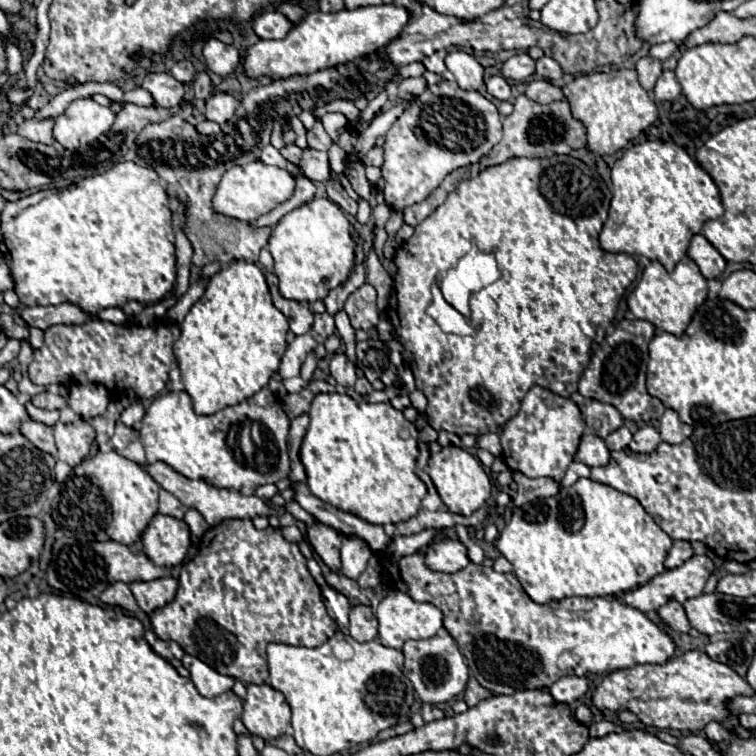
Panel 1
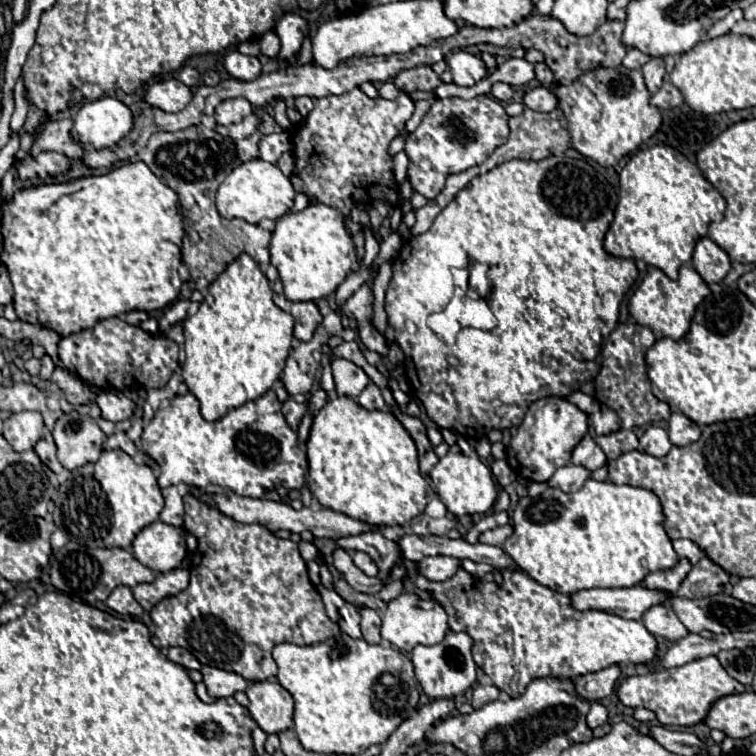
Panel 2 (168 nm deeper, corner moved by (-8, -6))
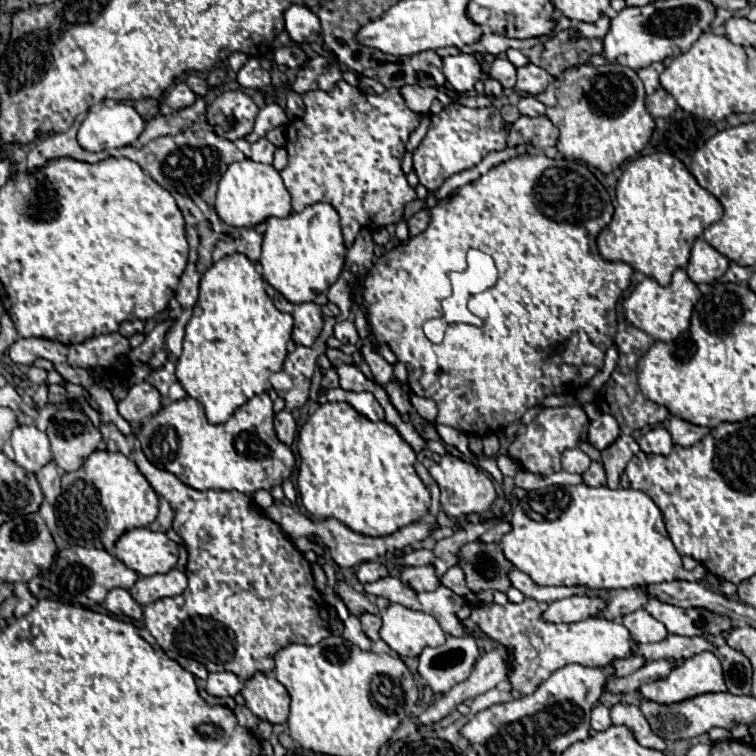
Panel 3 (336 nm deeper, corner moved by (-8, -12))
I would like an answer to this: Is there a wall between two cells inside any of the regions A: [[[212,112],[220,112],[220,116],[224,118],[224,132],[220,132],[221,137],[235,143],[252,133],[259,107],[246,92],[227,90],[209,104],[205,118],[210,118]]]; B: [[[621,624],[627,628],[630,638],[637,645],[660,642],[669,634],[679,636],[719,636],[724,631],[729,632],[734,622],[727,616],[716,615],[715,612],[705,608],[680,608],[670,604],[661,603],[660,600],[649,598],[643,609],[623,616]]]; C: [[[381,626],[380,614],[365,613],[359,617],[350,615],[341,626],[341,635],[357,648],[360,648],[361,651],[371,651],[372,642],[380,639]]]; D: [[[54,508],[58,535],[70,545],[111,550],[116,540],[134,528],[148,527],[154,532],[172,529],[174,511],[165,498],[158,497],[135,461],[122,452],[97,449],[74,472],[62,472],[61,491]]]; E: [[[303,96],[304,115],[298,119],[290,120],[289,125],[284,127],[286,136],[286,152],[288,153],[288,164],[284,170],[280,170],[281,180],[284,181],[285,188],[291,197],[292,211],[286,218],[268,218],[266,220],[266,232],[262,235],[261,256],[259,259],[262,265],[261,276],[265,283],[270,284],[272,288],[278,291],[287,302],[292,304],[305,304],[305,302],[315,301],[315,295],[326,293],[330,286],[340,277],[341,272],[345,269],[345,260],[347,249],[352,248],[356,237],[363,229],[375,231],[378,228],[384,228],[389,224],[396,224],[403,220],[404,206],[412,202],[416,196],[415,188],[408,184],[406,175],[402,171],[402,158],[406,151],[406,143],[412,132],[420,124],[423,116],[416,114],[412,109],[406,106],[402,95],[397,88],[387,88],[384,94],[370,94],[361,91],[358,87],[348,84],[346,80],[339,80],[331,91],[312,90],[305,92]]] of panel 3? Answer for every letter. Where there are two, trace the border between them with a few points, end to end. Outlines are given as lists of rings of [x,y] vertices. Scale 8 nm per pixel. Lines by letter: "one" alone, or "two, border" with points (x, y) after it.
A: one
B: two, border (642, 609), (657, 619), (669, 633)
C: two, border (359, 617), (360, 627), (371, 642)
D: two, border (159, 497), (158, 513), (146, 526)
E: two, border (293, 211), (300, 211), (311, 203), (327, 202), (339, 216), (343, 243), (347, 248)

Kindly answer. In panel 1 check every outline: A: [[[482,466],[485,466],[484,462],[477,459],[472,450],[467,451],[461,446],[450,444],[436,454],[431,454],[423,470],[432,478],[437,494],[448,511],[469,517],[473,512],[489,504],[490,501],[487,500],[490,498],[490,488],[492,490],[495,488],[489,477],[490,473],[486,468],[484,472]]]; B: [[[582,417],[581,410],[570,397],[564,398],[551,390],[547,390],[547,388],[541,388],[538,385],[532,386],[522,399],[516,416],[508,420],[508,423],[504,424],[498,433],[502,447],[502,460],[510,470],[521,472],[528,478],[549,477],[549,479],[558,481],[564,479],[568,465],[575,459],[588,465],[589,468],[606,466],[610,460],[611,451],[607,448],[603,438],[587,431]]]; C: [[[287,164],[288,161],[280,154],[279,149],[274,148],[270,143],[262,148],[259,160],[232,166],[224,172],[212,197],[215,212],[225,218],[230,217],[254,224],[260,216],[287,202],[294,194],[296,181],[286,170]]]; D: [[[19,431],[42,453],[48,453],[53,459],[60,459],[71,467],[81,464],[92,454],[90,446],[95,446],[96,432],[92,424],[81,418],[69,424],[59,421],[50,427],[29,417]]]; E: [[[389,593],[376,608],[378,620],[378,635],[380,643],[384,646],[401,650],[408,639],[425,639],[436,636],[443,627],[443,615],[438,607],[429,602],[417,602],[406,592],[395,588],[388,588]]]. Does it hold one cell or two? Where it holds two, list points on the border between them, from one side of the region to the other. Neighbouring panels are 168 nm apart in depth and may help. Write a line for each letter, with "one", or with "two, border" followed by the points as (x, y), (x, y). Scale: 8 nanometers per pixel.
A: one
B: two, border (586, 431), (579, 438), (575, 450), (575, 458)
C: two, border (259, 160), (272, 165), (285, 169)
D: two, border (52, 427), (54, 443), (57, 458)
E: one

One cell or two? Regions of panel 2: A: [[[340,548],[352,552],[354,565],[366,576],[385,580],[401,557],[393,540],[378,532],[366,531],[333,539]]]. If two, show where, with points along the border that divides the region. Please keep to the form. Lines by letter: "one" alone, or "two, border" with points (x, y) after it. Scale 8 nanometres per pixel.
A: two, border (352, 552), (354, 550), (364, 551), (376, 565), (377, 576)

